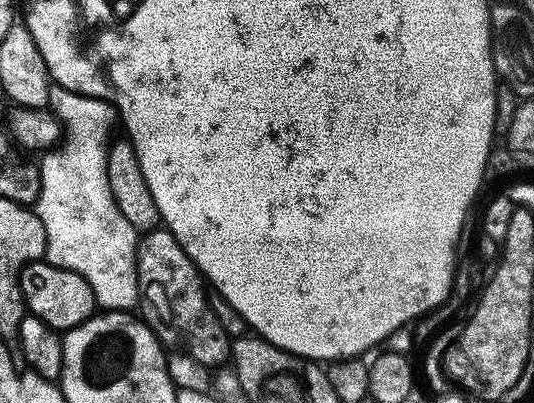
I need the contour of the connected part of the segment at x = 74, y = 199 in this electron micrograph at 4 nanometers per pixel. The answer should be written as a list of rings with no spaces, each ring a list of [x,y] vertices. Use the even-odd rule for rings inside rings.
[[[51,84],[50,87],[50,103],[49,108],[61,122],[64,128],[64,143],[52,148],[43,156],[38,165],[38,178],[40,179],[40,191],[36,202],[36,212],[40,223],[44,223],[44,235],[46,236],[46,256],[45,260],[56,267],[64,267],[76,271],[88,283],[88,287],[92,287],[92,295],[95,302],[103,310],[118,311],[123,307],[134,307],[139,304],[138,295],[138,243],[140,240],[139,230],[132,227],[132,223],[128,223],[128,219],[124,219],[124,215],[120,215],[120,207],[116,207],[116,203],[112,199],[112,191],[108,187],[108,171],[106,170],[106,150],[112,140],[110,128],[116,125],[116,110],[114,106],[109,105],[106,101],[102,101],[99,97],[85,97],[79,93],[68,91],[64,87]]]

